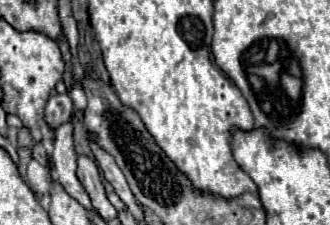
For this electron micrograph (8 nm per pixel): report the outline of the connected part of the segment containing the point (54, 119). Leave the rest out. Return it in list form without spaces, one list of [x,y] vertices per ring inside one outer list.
[[[68,94],[50,96],[50,100],[46,104],[46,124],[56,130],[58,126],[62,126],[64,122],[70,120],[72,108],[74,106],[72,106],[72,100],[70,100]]]

